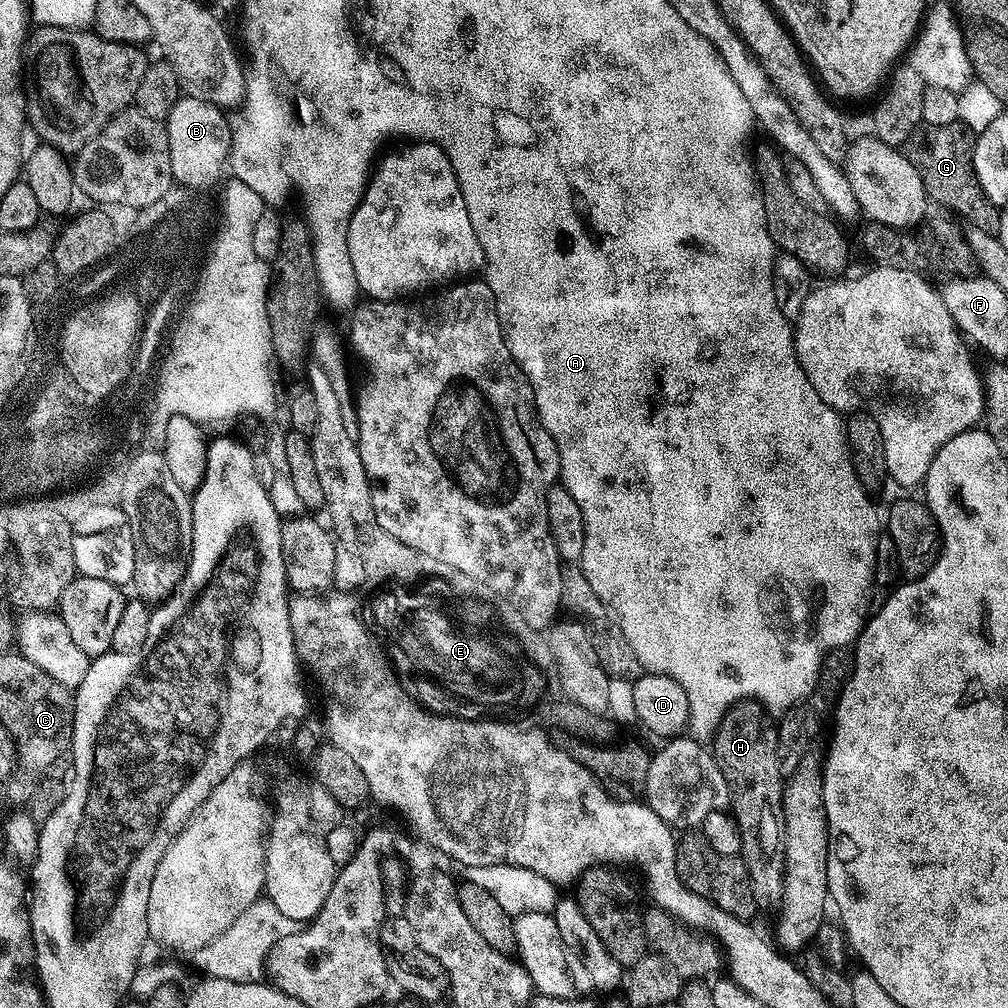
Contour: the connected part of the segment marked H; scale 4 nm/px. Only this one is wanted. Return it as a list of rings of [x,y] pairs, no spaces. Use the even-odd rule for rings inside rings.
[[[741,702],[735,704],[724,716],[720,729],[716,732],[710,744],[710,751],[715,756],[718,766],[728,783],[730,797],[730,811],[736,818],[736,825],[742,838],[739,857],[744,861],[750,890],[754,890],[754,898],[761,909],[777,903],[784,889],[784,786],[785,781],[780,774],[778,758],[778,742],[776,741],[777,725],[770,721],[766,709],[755,702]]]

